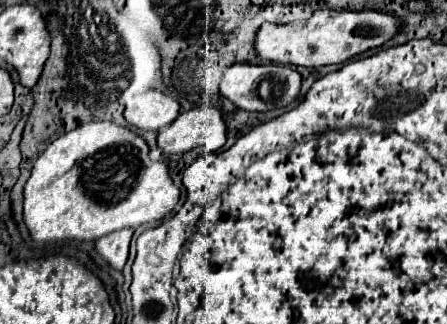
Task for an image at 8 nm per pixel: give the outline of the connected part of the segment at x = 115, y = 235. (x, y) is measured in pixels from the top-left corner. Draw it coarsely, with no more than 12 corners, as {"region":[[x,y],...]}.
{"region":[[116,230],[96,242],[98,254],[116,270],[128,260],[134,230]]}

